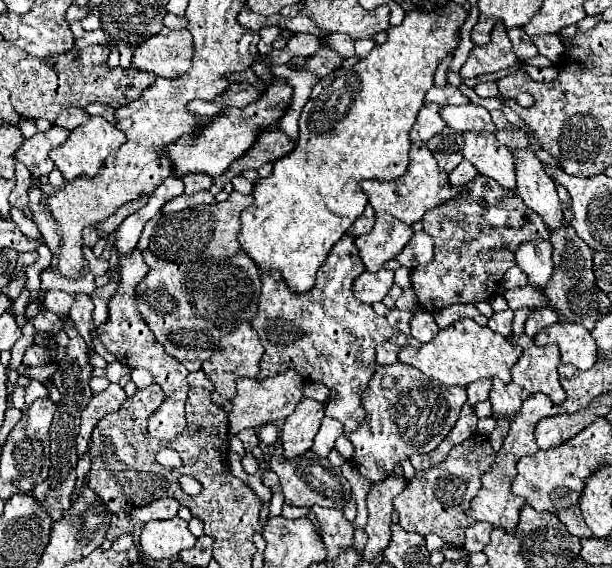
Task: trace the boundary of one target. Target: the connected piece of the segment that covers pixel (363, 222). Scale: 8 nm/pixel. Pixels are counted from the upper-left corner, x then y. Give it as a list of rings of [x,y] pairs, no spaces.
[[[367,205],[365,207],[365,211],[363,211],[363,215],[347,229],[347,233],[349,235],[363,235],[363,233],[367,233],[367,231],[371,231],[371,227],[373,227],[373,219],[375,219],[375,211]]]

